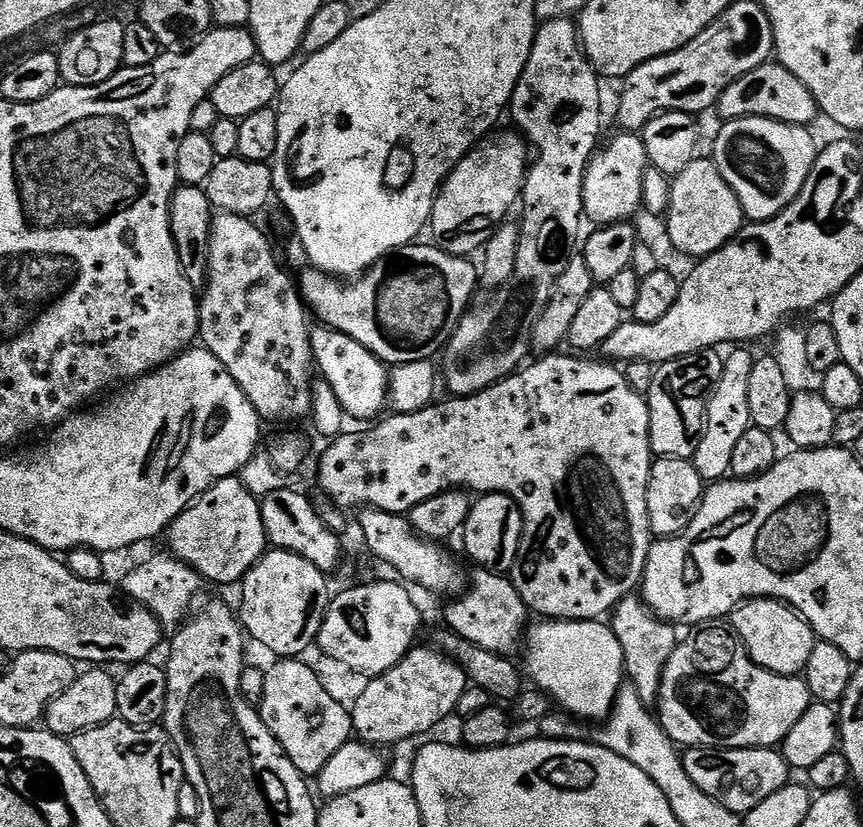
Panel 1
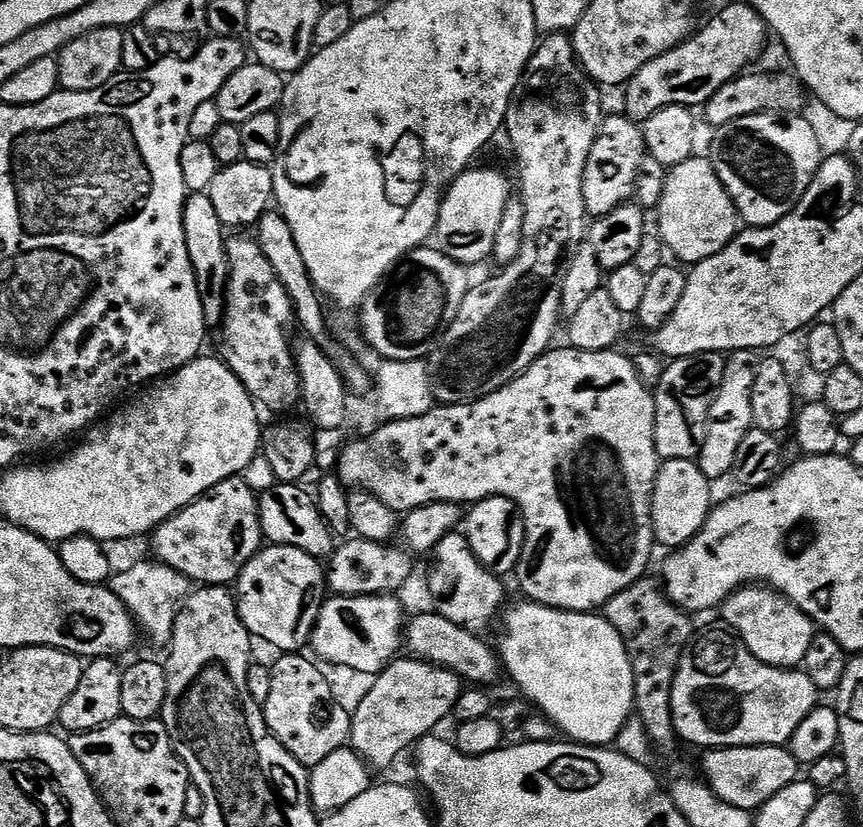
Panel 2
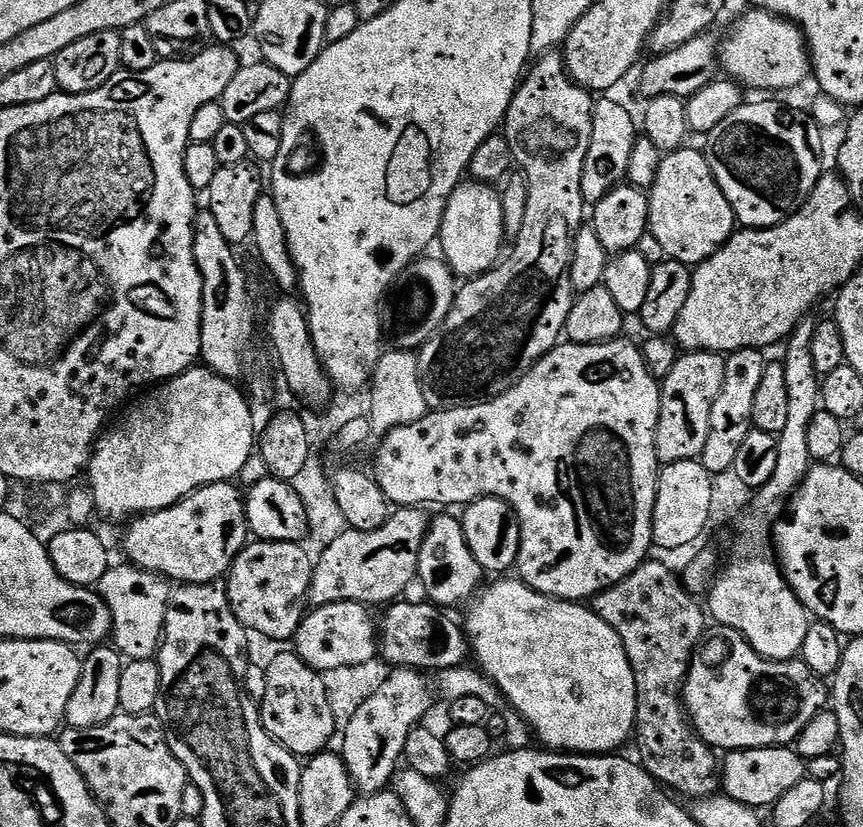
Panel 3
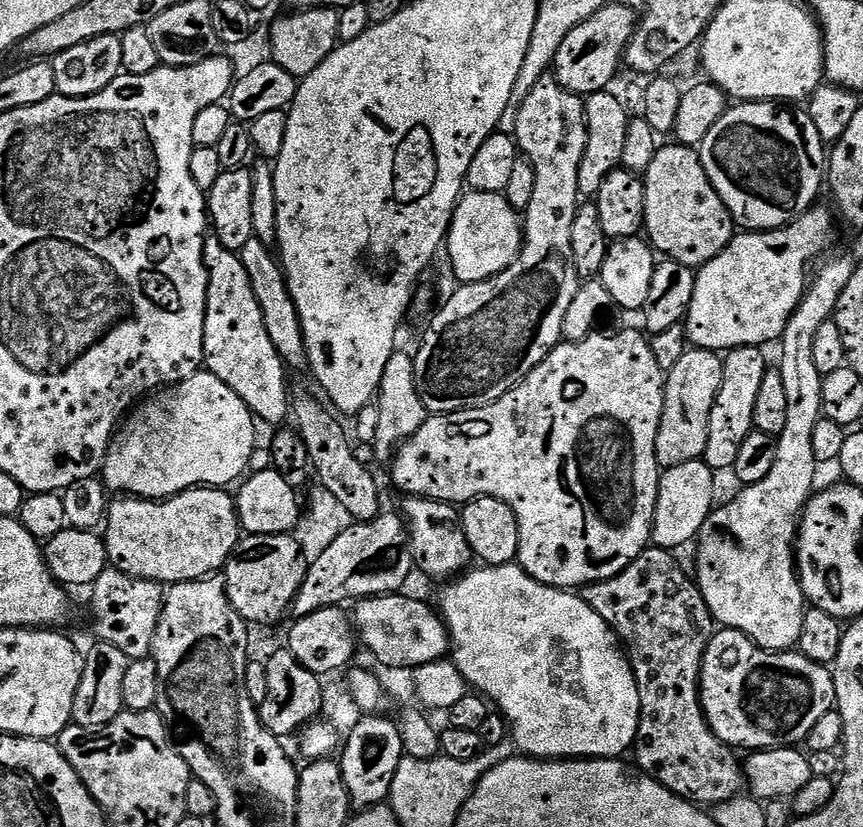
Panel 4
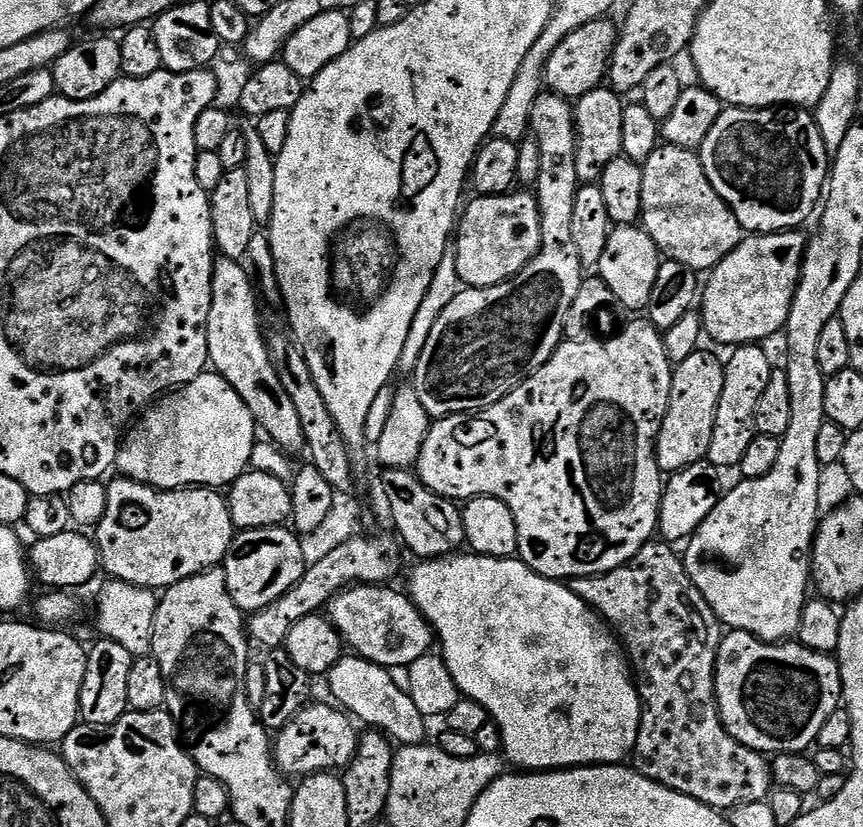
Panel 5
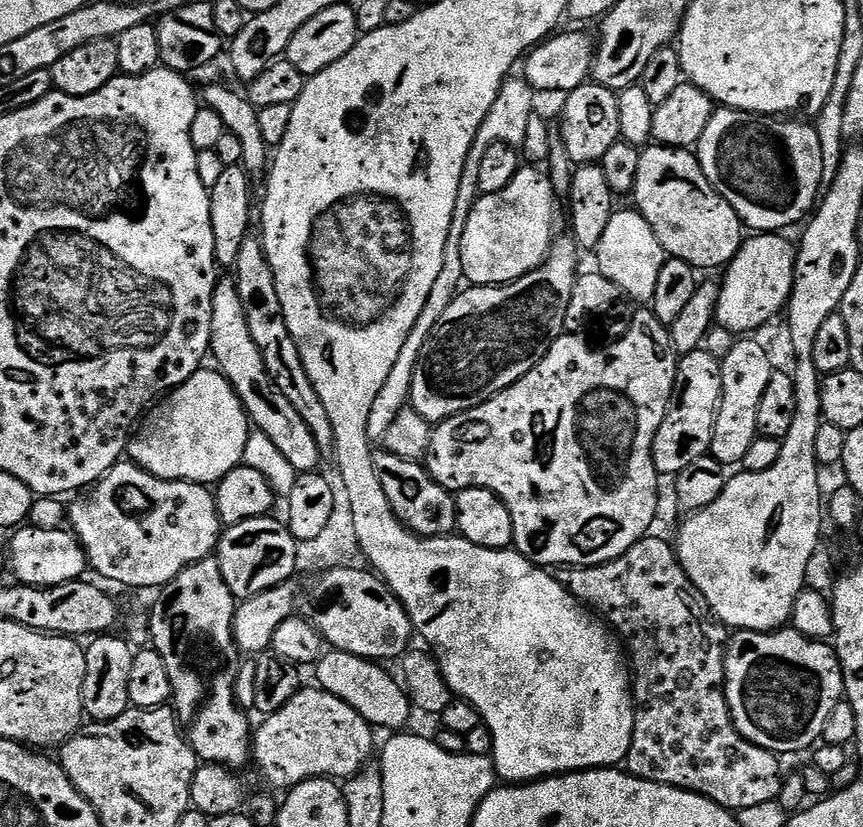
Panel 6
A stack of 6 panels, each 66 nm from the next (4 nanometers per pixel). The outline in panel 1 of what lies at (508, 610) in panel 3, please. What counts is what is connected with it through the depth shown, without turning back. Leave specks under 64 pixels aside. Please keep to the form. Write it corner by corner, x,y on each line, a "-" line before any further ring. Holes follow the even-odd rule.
544,618
536,623
533,623
526,632
528,653
524,656
524,664
528,667
529,678
532,679
529,681
541,692
545,692
553,705
557,709
563,710
569,717
581,722
607,720
612,713
613,706
616,705
616,695
626,683
622,646
618,646
618,638
612,633
611,627
600,620
550,620

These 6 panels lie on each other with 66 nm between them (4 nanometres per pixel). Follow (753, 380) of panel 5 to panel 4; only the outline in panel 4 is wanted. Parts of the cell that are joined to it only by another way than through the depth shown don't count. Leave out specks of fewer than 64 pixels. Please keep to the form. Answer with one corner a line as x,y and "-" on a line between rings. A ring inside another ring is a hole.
759,347
733,348
723,357
723,362
722,386
718,390
714,410
710,410
710,430
702,457
704,463
714,470
735,469
738,462
738,450
742,450
742,442
746,442
746,438
754,430
752,427
754,402
758,399
758,389
762,386
762,378
766,378
769,370

